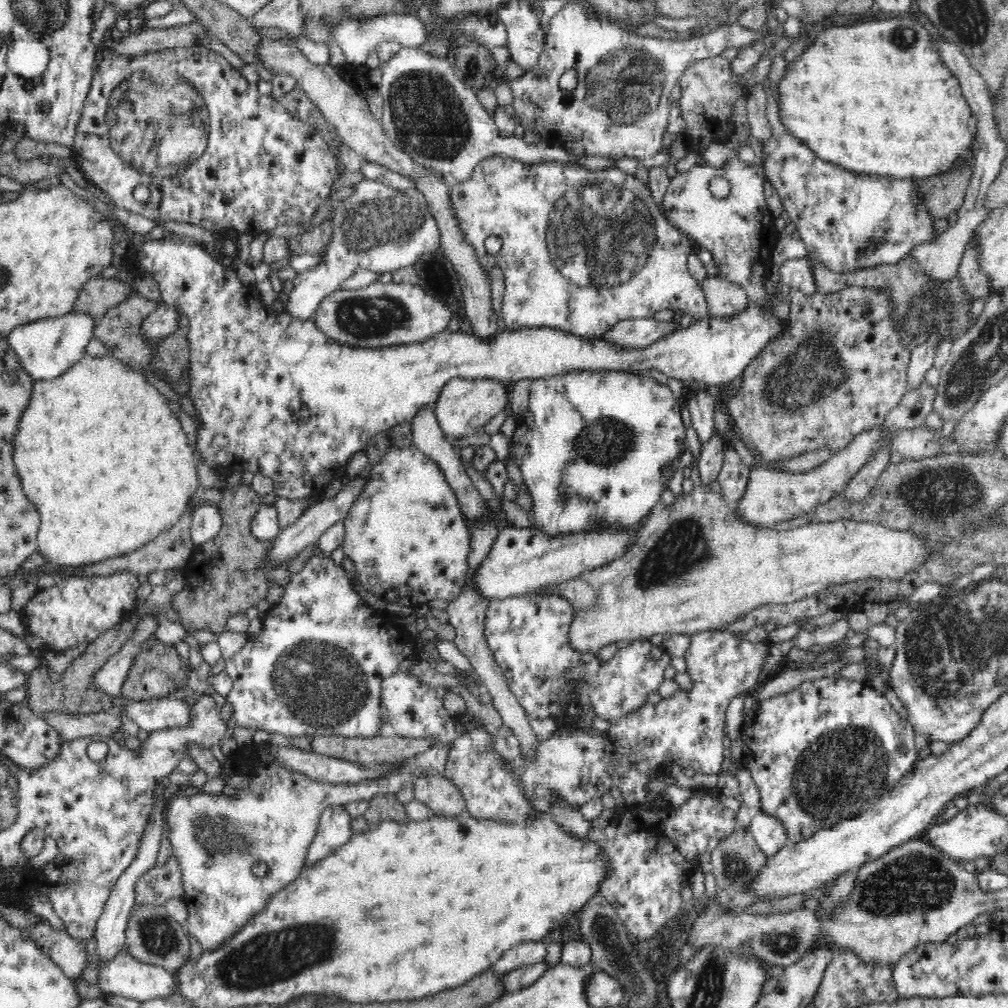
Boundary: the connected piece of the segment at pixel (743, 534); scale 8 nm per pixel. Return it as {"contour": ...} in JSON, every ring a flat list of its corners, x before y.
{"contour":[[693,427,686,430,685,442,692,448,690,467,694,488,690,494,683,494,674,504,650,513,633,534,620,558,586,570,576,578,532,592,531,595,538,594,540,597,566,599,572,605,567,645,574,652,588,654,606,644,654,635,719,632,722,626,734,622,736,617,756,606,796,602,830,584,844,584,844,581,902,578,925,561,925,546,915,534,890,530,877,523,852,519,833,519,826,523,810,519,807,524,787,530,744,524,735,515,733,505,727,503,721,494,699,486,698,462,703,445]]}

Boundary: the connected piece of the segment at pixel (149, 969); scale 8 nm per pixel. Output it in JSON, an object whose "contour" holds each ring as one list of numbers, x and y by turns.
{"contour":[[121,952,110,962,98,966,98,986,103,993,131,998,140,1002,155,998,170,998,179,993,180,977,168,969,148,964,134,958,129,952]]}

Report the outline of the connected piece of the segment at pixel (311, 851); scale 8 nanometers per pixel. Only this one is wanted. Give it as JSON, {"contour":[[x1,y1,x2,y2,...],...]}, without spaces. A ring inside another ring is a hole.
{"contour":[[343,805,326,807,320,815,316,836,308,847,303,868,312,868,314,864,332,854,350,840,352,833,351,817]]}

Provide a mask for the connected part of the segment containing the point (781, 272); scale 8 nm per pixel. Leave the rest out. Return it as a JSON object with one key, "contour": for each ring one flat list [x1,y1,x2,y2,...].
{"contour":[[806,258,784,261,780,267,774,269,773,276,777,281,784,282,790,288,804,291,806,294,813,293,817,288]]}

